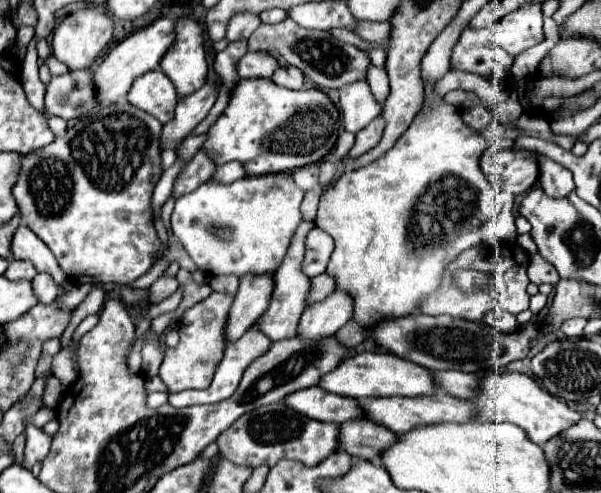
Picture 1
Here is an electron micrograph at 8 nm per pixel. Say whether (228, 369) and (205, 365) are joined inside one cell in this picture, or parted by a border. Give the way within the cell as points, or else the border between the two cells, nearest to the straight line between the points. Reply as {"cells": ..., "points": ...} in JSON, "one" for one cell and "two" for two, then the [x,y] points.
{"cells":"two","points":[[168,394],[185,390],[207,389],[213,381],[220,361],[224,358],[227,342]]}

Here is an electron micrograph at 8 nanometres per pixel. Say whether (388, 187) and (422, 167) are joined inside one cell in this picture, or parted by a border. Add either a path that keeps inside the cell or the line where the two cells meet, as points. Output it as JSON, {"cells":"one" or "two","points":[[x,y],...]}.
{"cells":"one","points":[[407,188]]}

